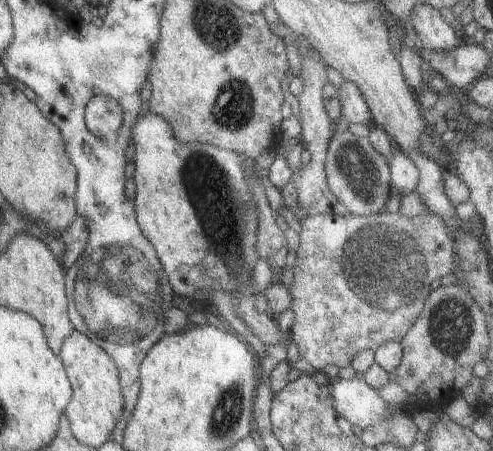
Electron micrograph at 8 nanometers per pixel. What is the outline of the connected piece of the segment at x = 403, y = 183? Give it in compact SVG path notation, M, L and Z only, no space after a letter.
M393 148L385 158L391 172L391 188L397 190L397 194L401 196L413 192L419 182L419 172L415 164L397 148Z

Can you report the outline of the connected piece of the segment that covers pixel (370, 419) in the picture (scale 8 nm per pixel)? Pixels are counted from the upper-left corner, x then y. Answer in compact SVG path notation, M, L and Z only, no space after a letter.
M333 378L329 380L327 388L335 412L353 426L365 430L375 422L379 424L387 414L387 402L383 402L377 390L367 386L363 380Z

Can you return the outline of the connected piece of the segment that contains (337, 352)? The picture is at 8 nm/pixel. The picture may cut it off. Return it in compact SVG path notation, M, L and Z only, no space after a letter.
M385 210L383 214L369 216L317 214L303 216L297 224L301 226L299 246L291 268L293 282L289 288L295 322L289 334L299 352L297 360L305 360L315 372L321 372L327 364L339 368L347 366L359 350L375 350L389 340L401 342L431 292L429 284L445 274L451 274L455 268L451 230L435 214L425 212L415 218L395 214L391 224L385 224Z

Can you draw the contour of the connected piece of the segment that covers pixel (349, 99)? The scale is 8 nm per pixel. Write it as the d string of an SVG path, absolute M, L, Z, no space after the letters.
M343 82L337 90L339 102L341 102L341 116L339 122L341 124L363 124L363 126L371 126L371 112L359 92L359 88L353 82Z

